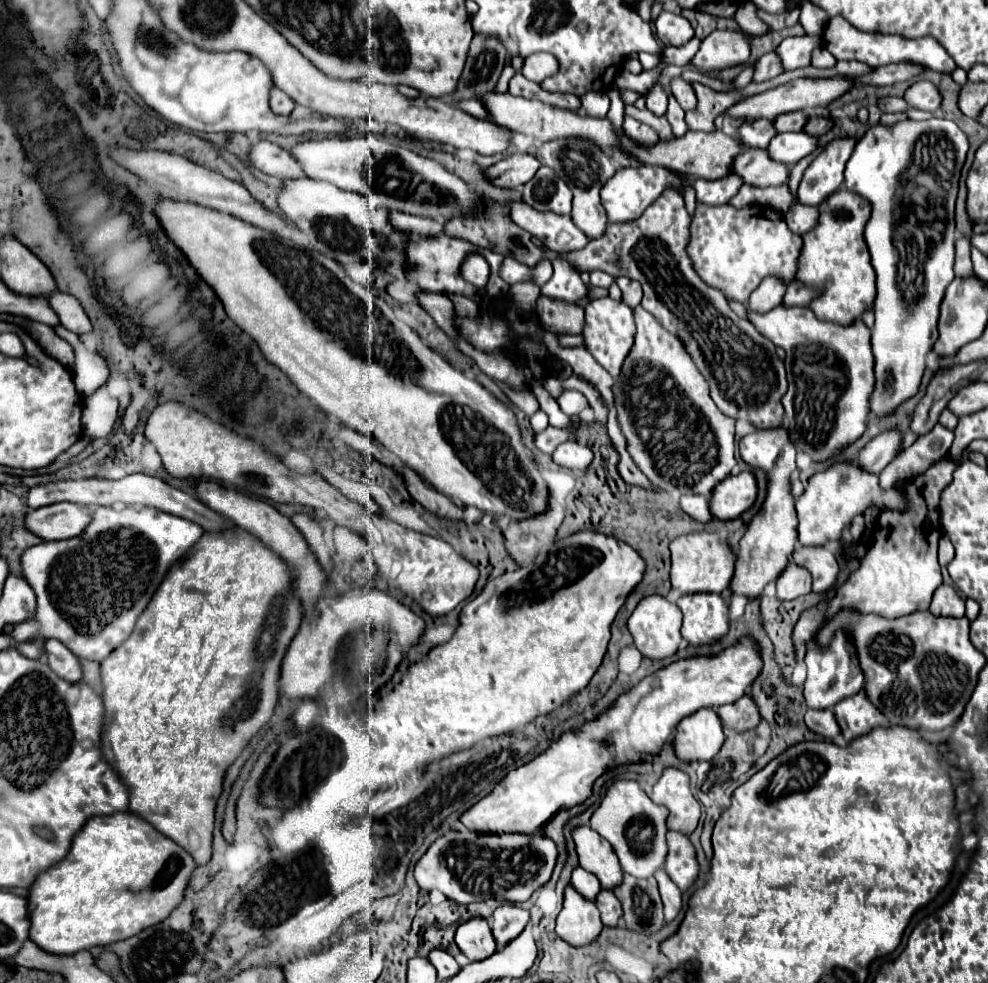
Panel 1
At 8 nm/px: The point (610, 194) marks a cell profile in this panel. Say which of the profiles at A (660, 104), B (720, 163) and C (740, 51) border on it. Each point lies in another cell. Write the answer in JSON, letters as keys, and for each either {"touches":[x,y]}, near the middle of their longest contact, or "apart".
{"A":"apart","B":{"touches":[657,166]},"C":"apart"}

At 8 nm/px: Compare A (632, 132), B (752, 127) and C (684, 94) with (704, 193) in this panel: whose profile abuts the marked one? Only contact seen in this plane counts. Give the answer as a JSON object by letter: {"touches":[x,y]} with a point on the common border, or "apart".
{"A":"apart","B":"apart","C":"apart"}

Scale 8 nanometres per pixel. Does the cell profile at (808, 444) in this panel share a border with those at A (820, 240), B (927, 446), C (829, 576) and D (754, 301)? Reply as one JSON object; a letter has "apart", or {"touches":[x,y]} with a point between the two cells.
{"A":{"touches":[830,320]},"B":"apart","C":"apart","D":{"touches":[763,312]}}

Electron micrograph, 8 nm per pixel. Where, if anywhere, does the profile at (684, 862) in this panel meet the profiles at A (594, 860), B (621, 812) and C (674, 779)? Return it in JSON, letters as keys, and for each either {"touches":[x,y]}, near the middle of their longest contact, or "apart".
{"A":"apart","B":{"touches":[667,848]},"C":{"touches":[678,832]}}

